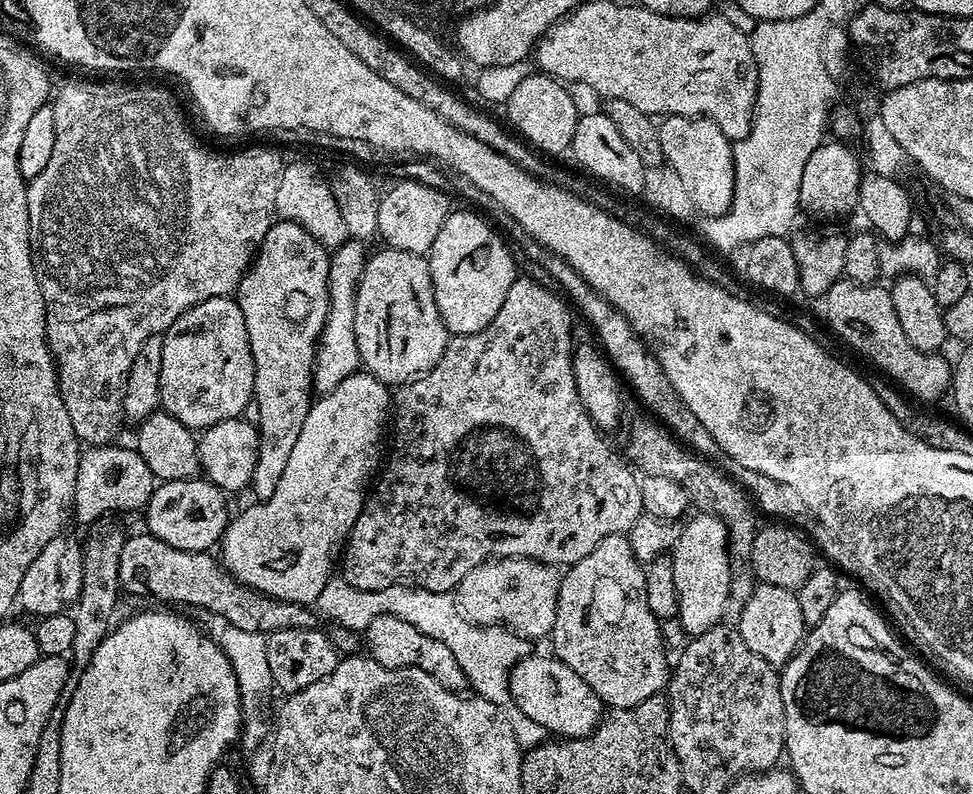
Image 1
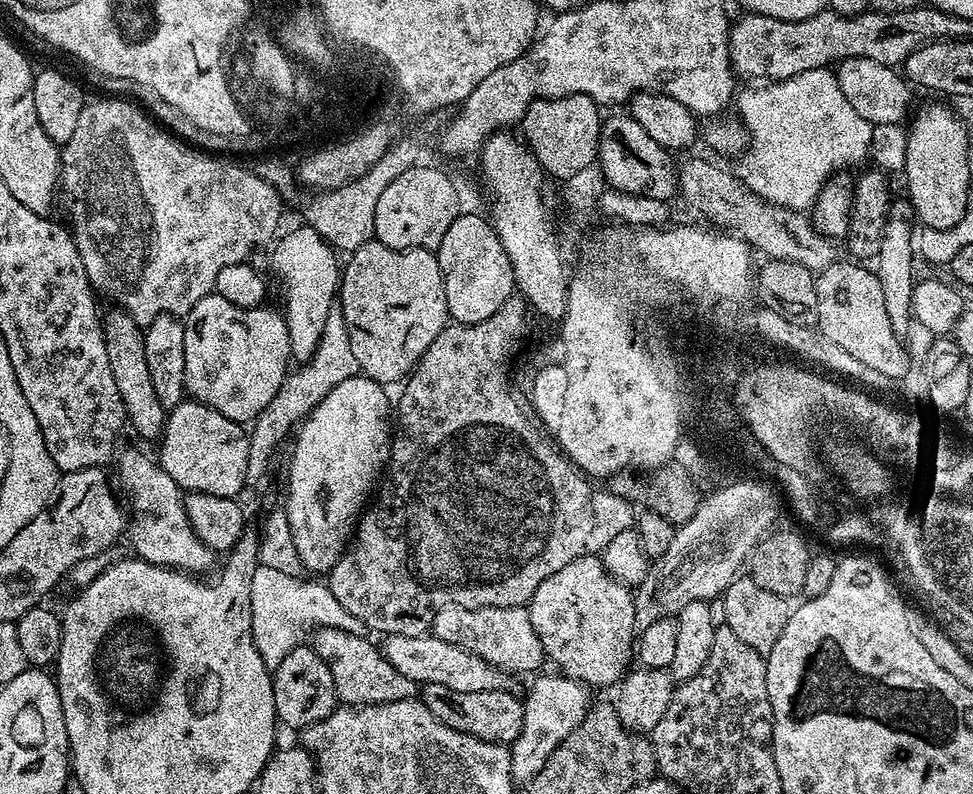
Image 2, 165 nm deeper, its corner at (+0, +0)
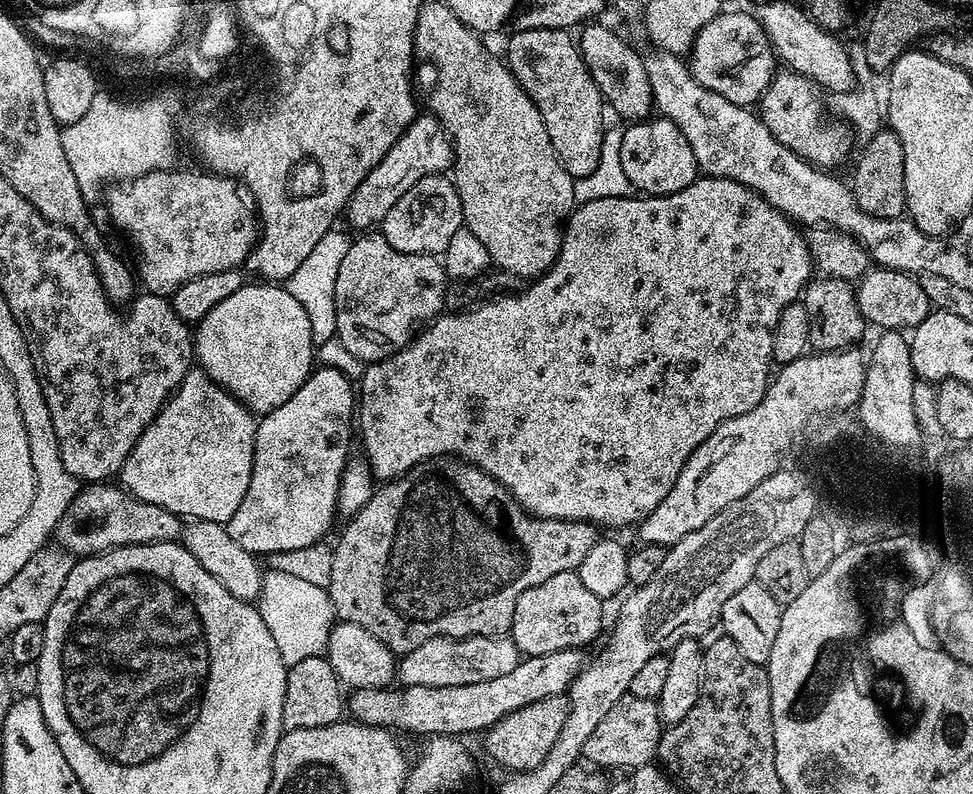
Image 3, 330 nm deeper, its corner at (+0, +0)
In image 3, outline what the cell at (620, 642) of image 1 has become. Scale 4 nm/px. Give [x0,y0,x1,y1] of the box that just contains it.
[510,571,604,656]

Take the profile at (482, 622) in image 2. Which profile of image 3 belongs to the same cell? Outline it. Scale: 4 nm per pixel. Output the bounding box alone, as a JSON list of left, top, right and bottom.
[398,635,522,688]

